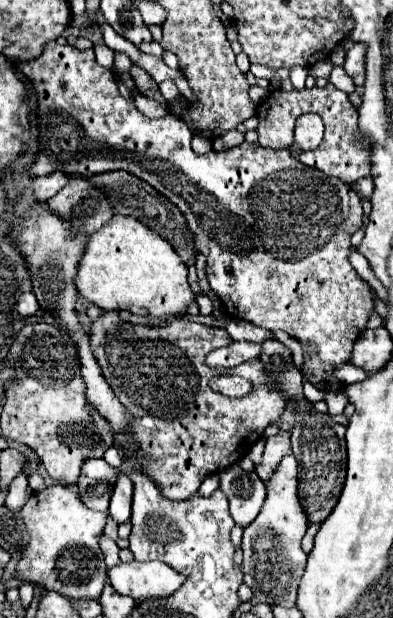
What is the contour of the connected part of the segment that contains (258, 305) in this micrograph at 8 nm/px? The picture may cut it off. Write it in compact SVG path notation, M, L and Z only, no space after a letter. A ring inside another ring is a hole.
M50 42L44 46L44 52L34 58L34 60L28 60L28 62L18 62L16 64L18 70L32 82L32 88L36 92L36 98L38 98L38 110L36 110L36 122L38 122L38 154L36 154L36 160L30 164L28 168L28 176L30 178L38 178L38 176L48 176L52 172L64 172L68 176L82 176L82 178L88 178L88 174L102 174L102 172L110 172L110 170L126 170L134 176L138 176L140 180L148 182L150 186L154 186L160 194L168 196L168 200L172 200L172 204L176 204L180 208L180 212L184 212L186 220L188 220L188 226L190 230L194 232L196 236L196 248L206 254L206 260L208 260L208 266L206 266L206 276L208 276L208 282L210 282L210 288L220 296L222 300L222 306L224 306L224 312L226 316L230 318L238 318L238 320L246 320L246 322L252 322L254 326L260 326L260 328L266 328L266 330L284 330L286 334L290 334L292 338L296 338L300 344L302 344L302 350L304 350L304 364L302 364L302 374L304 378L314 384L318 390L322 392L342 392L344 388L344 382L340 382L334 372L336 368L344 366L350 362L350 356L352 356L352 348L354 348L354 342L358 340L358 334L360 330L366 328L366 322L374 310L374 302L372 302L372 296L374 296L374 290L368 286L368 282L364 282L356 270L352 268L352 264L348 262L348 254L350 254L350 238L352 234L362 226L362 218L364 218L364 212L362 212L362 202L360 202L360 196L352 190L352 186L344 184L342 180L336 180L336 178L330 178L330 176L324 176L320 170L316 168L310 168L310 166L304 166L298 156L292 154L292 150L272 150L272 148L264 148L260 144L248 144L248 142L242 142L240 146L236 148L230 148L230 150L222 150L222 152L208 152L208 154L196 154L192 148L190 148L190 138L192 138L192 132L188 128L188 124L184 124L184 120L168 114L164 118L146 118L134 104L134 100L130 98L124 98L120 92L118 92L118 86L116 86L116 76L110 68L102 68L96 58L94 58L94 50L78 50L70 44L66 46L60 46L56 42ZM310 346L316 348L316 354L310 352Z

